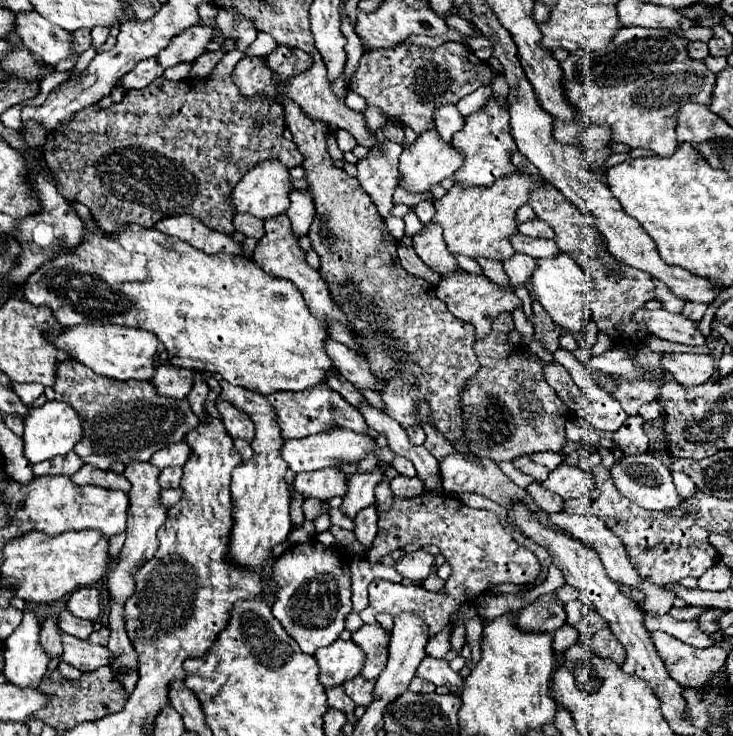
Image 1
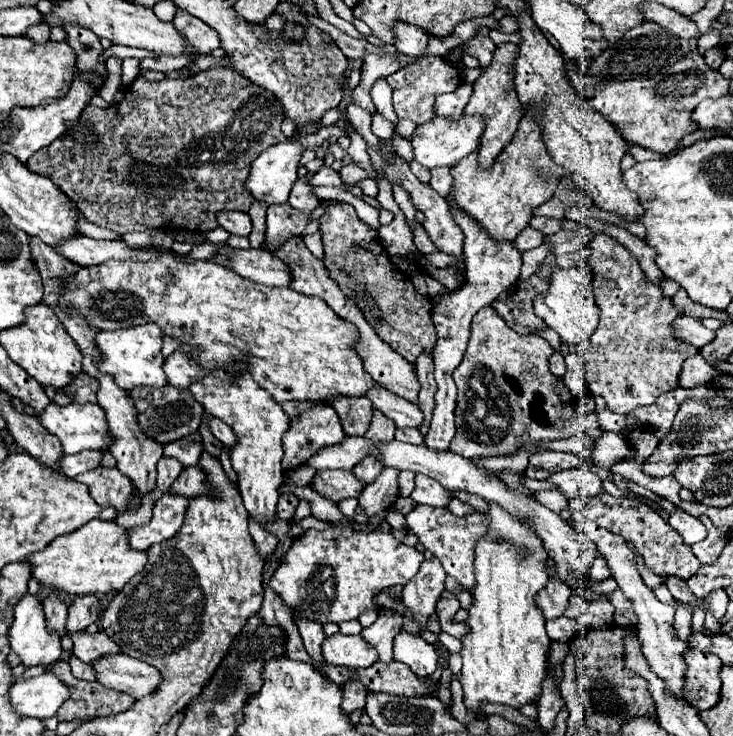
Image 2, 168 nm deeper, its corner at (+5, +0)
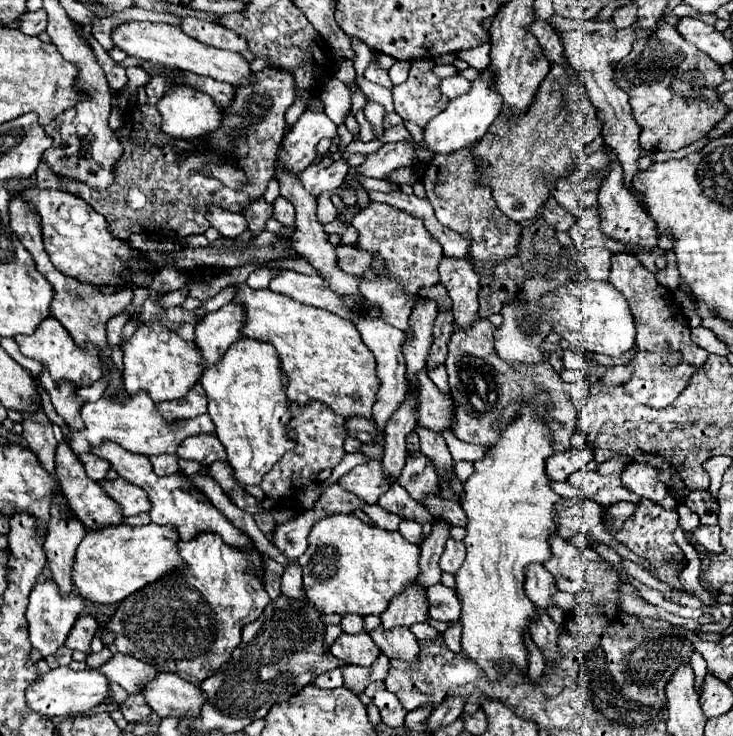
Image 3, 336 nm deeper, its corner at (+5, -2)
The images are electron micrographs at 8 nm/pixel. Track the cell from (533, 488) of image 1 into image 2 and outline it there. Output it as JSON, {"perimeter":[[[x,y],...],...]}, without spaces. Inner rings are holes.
{"perimeter":[[[549,490],[549,492],[537,492],[535,494],[537,500],[541,504],[545,504],[549,510],[553,510],[555,514],[559,514],[563,520],[571,520],[571,512],[569,512],[569,500],[565,496],[561,496],[561,492],[557,490]]]}

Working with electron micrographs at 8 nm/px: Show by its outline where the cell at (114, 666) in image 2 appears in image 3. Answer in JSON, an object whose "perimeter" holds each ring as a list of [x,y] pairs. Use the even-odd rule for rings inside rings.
{"perimeter":[[[159,672],[153,676],[145,688],[141,690],[147,706],[161,718],[173,716],[197,716],[201,710],[201,702],[205,702],[205,694],[191,682],[185,682],[177,674]]]}

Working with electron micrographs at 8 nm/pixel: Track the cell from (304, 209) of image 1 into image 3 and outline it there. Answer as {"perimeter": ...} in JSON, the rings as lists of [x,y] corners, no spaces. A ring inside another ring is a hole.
{"perimeter":[[[337,160],[329,168],[319,168],[311,164],[309,168],[305,168],[305,172],[299,174],[299,180],[309,194],[319,196],[323,192],[335,192],[341,186],[347,172],[349,166],[345,160]]]}

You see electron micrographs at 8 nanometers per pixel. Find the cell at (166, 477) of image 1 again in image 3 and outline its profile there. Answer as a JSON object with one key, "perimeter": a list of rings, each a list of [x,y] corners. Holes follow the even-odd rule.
{"perimeter":[[[159,454],[159,456],[151,456],[151,464],[157,476],[169,476],[169,474],[177,474],[179,472],[179,458],[177,454]]]}

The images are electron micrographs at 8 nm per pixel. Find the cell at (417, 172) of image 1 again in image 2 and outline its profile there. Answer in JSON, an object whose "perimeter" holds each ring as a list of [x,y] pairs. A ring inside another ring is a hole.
{"perimeter":[[[461,114],[459,118],[435,116],[433,120],[417,126],[417,130],[413,132],[415,160],[429,170],[437,168],[437,166],[449,166],[451,168],[453,164],[457,164],[461,158],[465,158],[467,154],[471,154],[477,148],[483,130],[485,130],[485,126],[483,126],[481,116],[465,116],[465,114]]]}

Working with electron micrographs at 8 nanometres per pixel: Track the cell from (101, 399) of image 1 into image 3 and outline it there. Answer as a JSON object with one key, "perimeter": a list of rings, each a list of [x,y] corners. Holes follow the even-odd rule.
{"perimeter":[[[199,382],[185,394],[185,398],[177,398],[177,400],[169,400],[169,402],[157,402],[157,410],[161,412],[161,416],[169,424],[179,422],[179,420],[191,420],[199,414],[205,414],[207,412],[205,406],[207,406],[205,390]]]}

